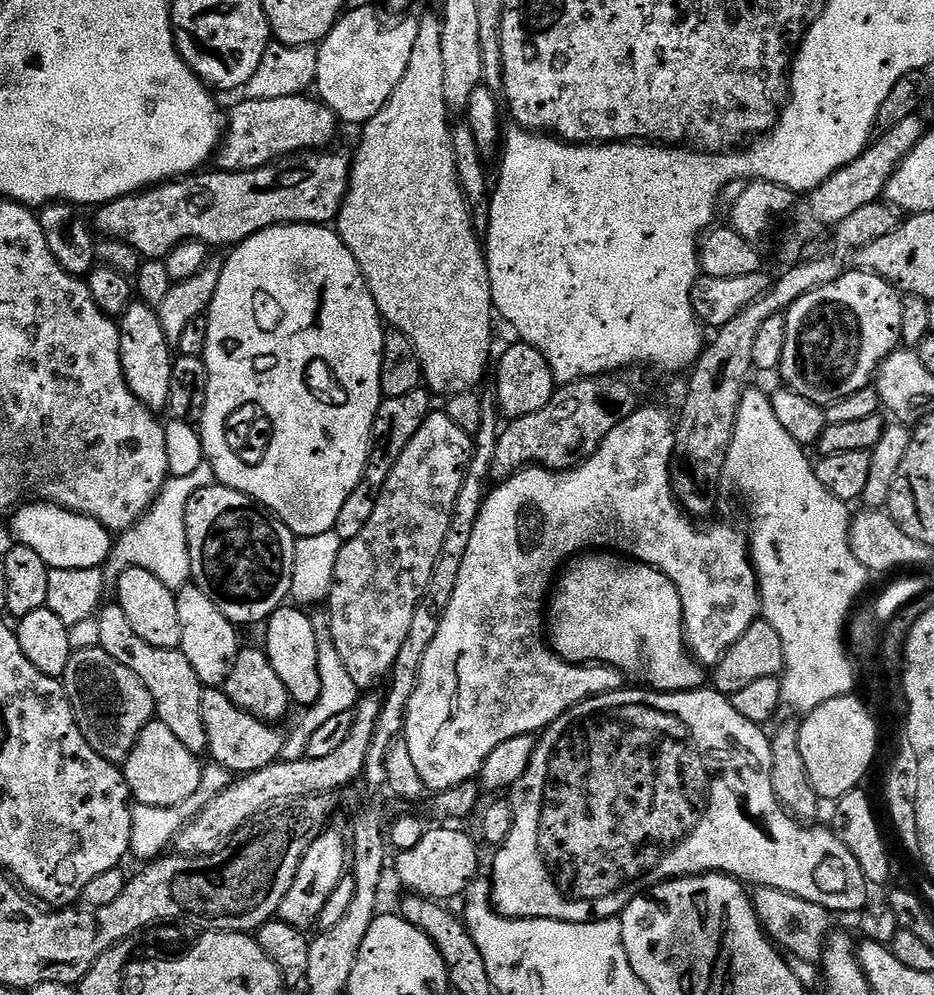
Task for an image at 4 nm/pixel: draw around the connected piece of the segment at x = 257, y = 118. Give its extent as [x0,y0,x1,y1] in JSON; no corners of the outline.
[214,94,338,172]

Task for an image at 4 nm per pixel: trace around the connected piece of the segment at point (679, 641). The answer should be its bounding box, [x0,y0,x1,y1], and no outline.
[490,550,870,920]

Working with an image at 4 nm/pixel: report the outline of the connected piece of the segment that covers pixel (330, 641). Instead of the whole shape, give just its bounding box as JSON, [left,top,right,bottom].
[280,610,362,762]

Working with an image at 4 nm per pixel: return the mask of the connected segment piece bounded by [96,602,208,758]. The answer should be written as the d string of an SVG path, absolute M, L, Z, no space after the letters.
M107 604L99 609L96 620L100 635L98 647L106 650L114 662L122 662L126 670L134 670L134 674L138 674L142 686L150 690L150 698L154 698L155 719L162 721L174 734L174 738L186 746L186 750L193 752L197 758L203 757L208 750L206 726L202 722L202 694L205 685L200 683L198 674L194 674L194 666L190 666L184 653L175 648L159 648L150 646L150 642L142 642L142 638L134 634L119 604Z

